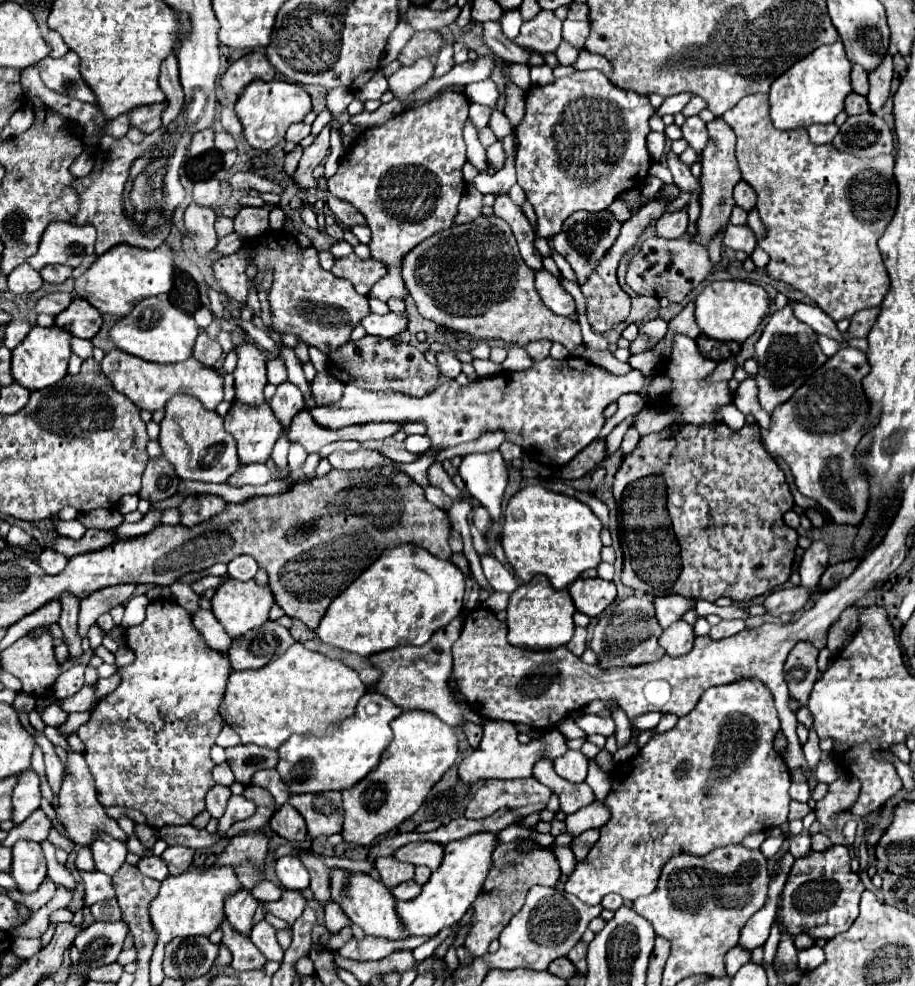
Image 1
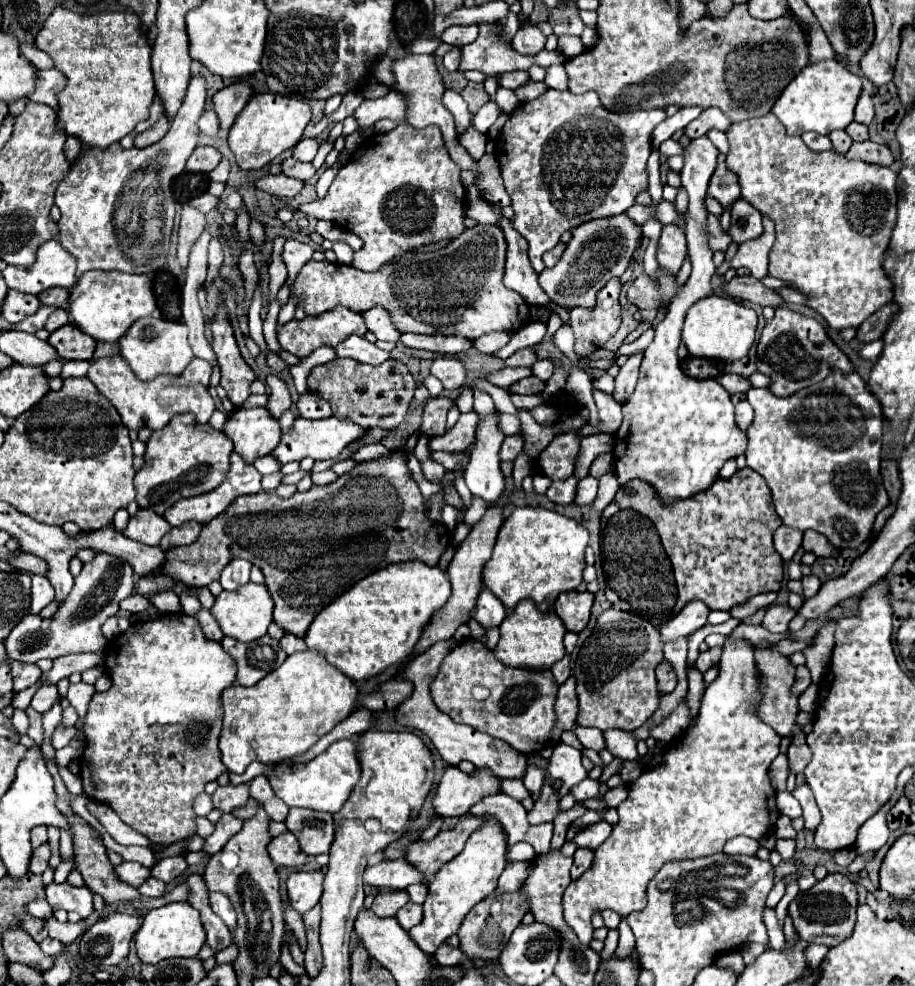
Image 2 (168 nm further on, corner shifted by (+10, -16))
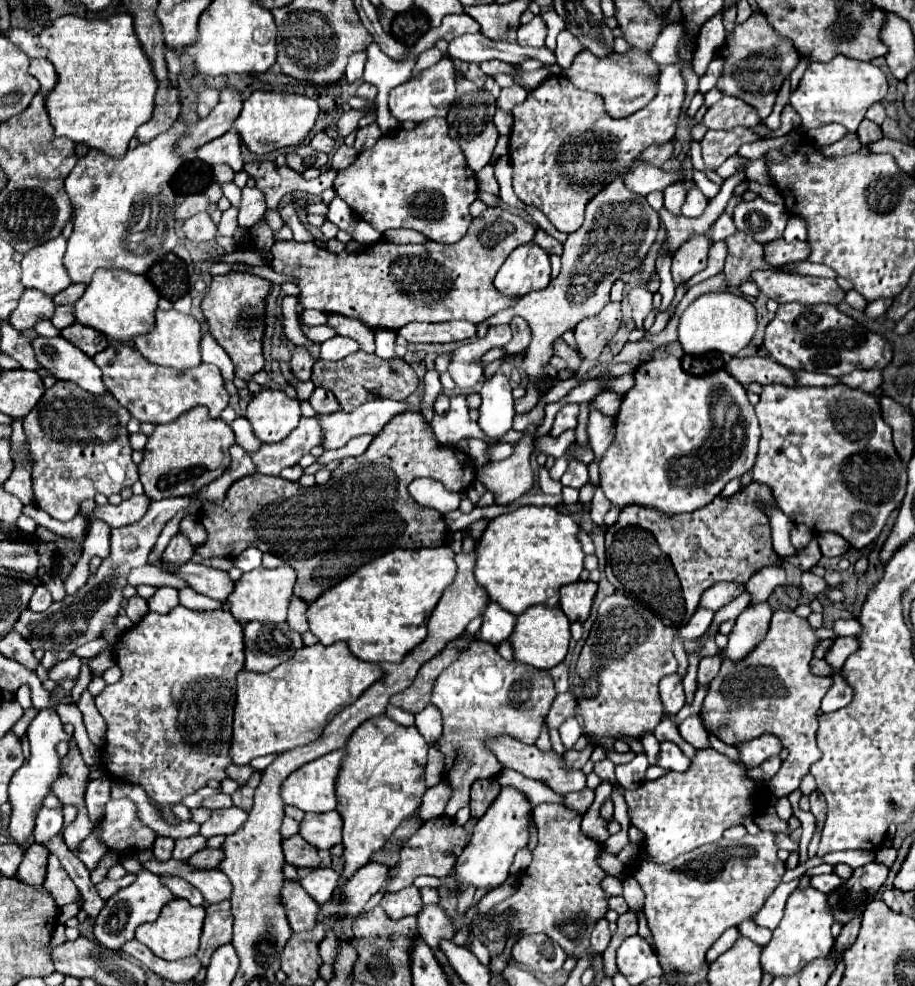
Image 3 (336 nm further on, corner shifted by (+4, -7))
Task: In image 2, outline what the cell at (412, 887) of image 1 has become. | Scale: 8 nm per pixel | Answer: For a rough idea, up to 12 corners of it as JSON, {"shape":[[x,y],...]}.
{"shape":[[409,902],[399,910],[397,922],[409,932],[423,920],[423,906]]}

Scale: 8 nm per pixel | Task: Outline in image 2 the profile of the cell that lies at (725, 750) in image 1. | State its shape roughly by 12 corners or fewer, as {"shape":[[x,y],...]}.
{"shape":[[725,642],[699,720],[631,784],[563,896],[643,910],[665,862],[773,832],[753,644]]}

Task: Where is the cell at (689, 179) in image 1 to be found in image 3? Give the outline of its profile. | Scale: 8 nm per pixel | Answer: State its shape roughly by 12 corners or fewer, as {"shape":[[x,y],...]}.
{"shape":[[737,231],[725,239],[727,285],[737,287],[749,271],[775,269],[763,261],[763,245]]}

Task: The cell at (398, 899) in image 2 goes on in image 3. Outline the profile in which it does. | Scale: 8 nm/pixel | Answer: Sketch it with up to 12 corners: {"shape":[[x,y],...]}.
{"shape":[[411,885],[385,893],[379,905],[391,919],[417,915],[423,901]]}

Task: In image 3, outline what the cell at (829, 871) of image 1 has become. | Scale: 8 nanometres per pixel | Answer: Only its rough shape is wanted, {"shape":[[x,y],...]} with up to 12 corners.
{"shape":[[879,863],[853,869],[827,893],[833,919],[847,925],[861,915],[889,869]]}

